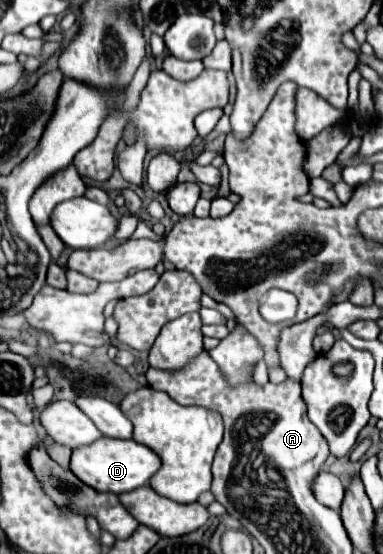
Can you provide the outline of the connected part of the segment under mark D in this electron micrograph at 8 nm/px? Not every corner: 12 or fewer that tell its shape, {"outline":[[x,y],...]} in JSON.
{"outline":[[106,436],[76,448],[72,472],[98,492],[146,486],[160,456]]}

